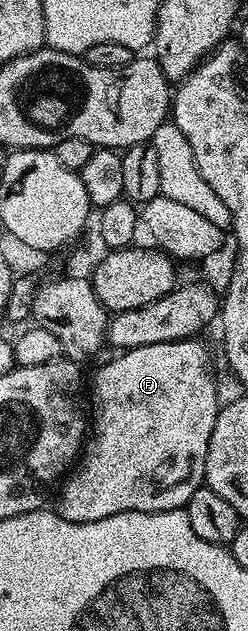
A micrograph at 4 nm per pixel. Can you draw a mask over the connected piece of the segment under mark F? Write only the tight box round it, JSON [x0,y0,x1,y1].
[57,339,221,523]

